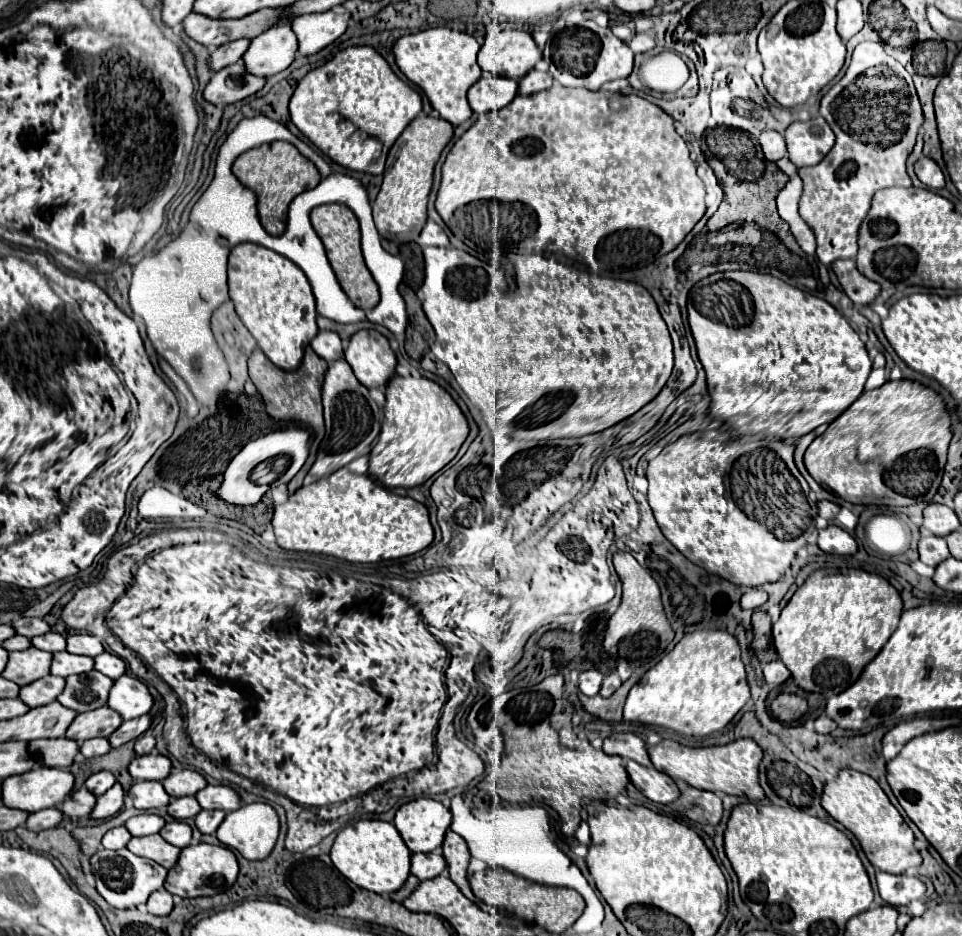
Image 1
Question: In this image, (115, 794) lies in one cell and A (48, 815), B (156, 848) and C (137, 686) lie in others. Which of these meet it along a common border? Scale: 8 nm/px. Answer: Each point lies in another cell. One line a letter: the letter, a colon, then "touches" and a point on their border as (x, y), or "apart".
A: apart
B: apart
C: apart

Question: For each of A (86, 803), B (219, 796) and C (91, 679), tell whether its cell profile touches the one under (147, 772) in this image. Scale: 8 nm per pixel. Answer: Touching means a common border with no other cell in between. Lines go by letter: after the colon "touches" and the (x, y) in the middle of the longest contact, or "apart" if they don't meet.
A: apart
B: apart
C: apart

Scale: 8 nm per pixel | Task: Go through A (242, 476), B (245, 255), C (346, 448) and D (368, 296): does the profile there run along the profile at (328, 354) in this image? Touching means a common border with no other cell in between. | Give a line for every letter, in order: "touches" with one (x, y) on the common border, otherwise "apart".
A: apart
B: touches (314, 337)
C: touches (339, 358)
D: apart

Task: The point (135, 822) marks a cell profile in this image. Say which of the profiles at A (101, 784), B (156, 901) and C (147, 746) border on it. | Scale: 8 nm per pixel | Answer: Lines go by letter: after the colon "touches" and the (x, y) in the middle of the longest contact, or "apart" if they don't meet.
A: apart
B: apart
C: apart

